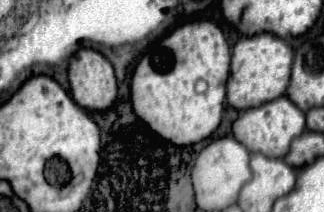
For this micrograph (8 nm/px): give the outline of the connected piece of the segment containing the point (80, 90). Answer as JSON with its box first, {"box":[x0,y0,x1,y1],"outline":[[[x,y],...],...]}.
{"box":[68,49,118,111],"outline":[[[80,49],[68,65],[70,95],[88,111],[108,109],[118,93],[114,67],[94,49]]]}

